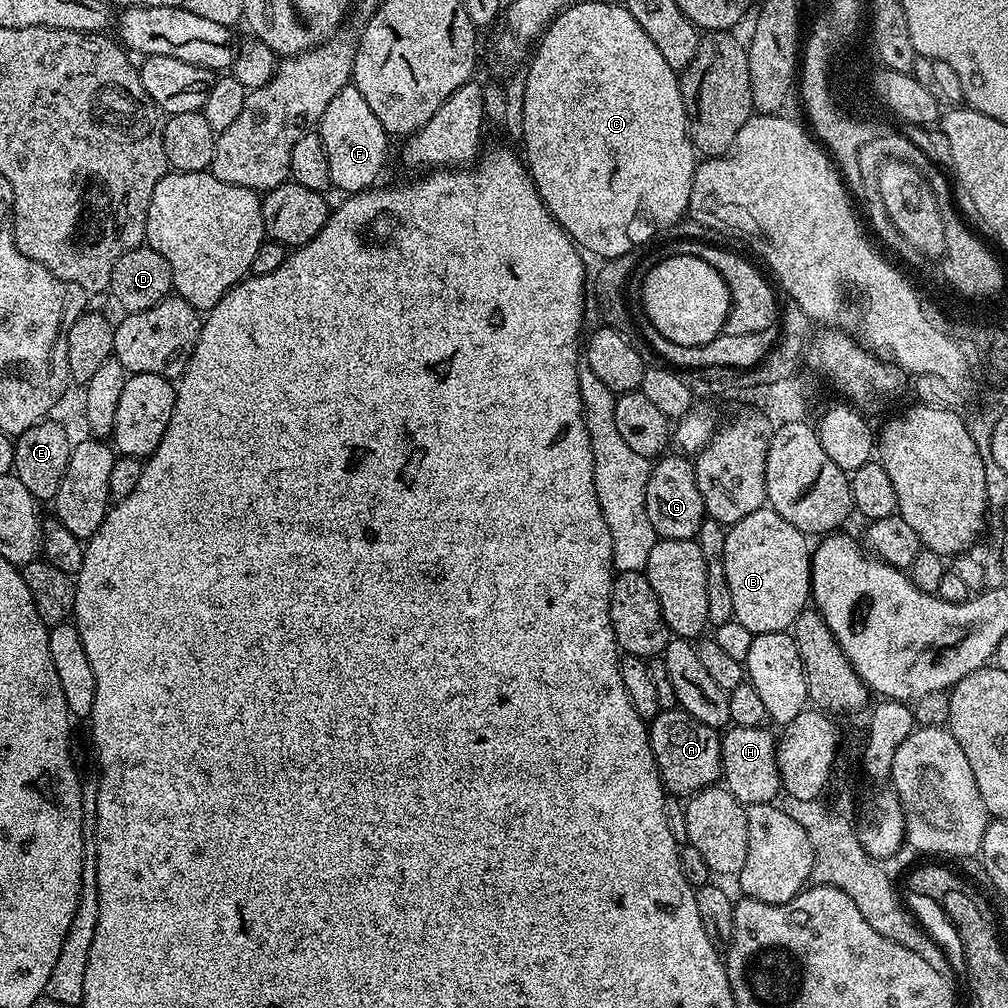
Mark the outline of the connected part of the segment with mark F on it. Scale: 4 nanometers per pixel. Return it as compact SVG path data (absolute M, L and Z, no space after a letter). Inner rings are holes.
M349 86L334 94L330 106L326 106L322 114L318 131L326 150L330 185L333 189L341 188L344 194L355 194L373 187L379 181L376 179L384 168L390 137L356 87Z

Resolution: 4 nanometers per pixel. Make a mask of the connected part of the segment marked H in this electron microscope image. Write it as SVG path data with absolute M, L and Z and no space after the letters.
M732 726L723 733L720 742L722 784L743 806L770 804L781 795L780 774L776 761L777 737L771 736L770 733L768 728L750 726Z

